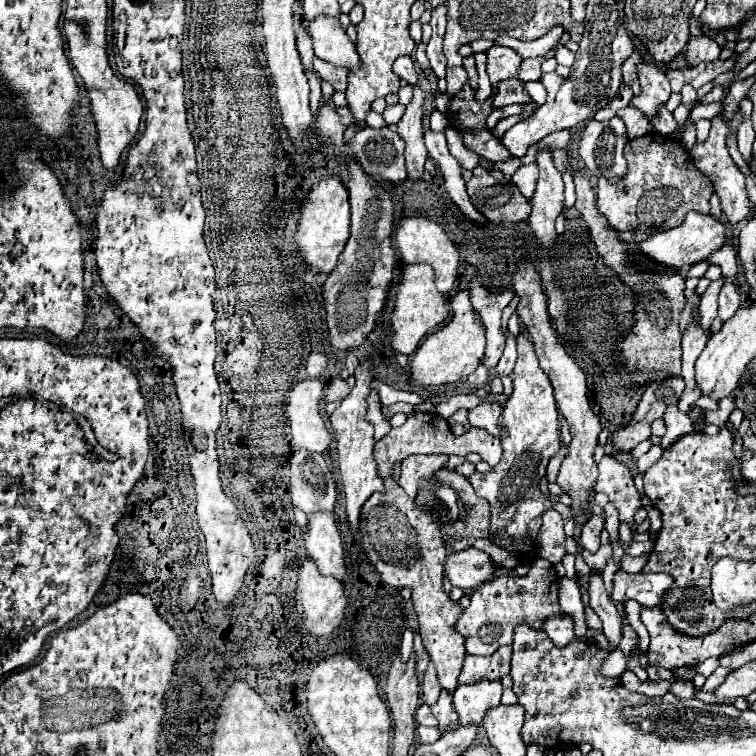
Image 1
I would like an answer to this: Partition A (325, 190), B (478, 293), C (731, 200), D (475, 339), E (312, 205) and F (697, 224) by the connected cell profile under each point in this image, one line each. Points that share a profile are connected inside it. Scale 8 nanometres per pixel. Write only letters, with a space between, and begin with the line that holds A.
A E
B
C
D
F

